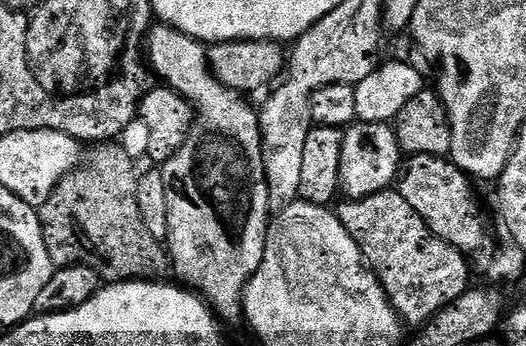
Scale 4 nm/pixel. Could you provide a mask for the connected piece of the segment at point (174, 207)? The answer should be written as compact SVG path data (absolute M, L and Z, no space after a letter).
M157 26L157 29L150 31L147 36L147 60L153 68L162 76L164 83L179 93L185 100L188 100L193 107L196 119L193 121L193 129L189 132L189 137L183 142L181 149L172 156L170 160L164 161L161 173L163 182L167 182L167 226L169 227L169 239L167 241L167 251L171 261L171 272L184 287L194 291L222 321L241 320L243 316L243 301L245 298L245 287L249 279L257 273L259 266L263 262L265 247L267 246L267 234L269 233L269 222L271 219L271 205L269 203L269 187L265 181L265 159L261 149L261 118L258 109L252 108L248 104L246 97L240 92L231 90L227 86L220 84L213 72L209 68L209 57L204 43L187 34L183 34L177 28L168 26Z

